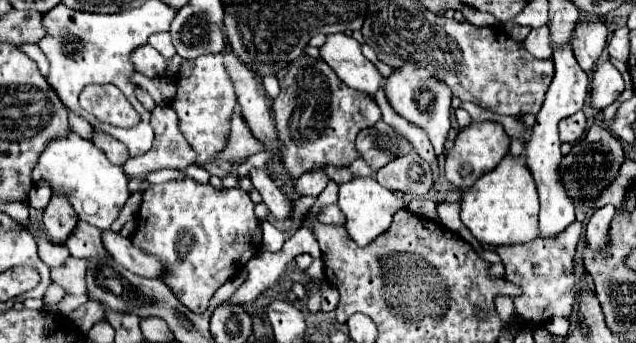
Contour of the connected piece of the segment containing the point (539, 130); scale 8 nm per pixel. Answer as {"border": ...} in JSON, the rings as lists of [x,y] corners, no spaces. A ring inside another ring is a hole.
{"border":[[[571,38],[553,52],[553,62],[555,62],[555,76],[545,94],[545,102],[541,112],[537,114],[537,122],[531,130],[531,138],[525,146],[525,162],[527,168],[535,180],[537,192],[539,192],[539,228],[541,228],[541,238],[553,238],[557,234],[561,234],[569,224],[575,222],[575,208],[571,198],[565,194],[565,188],[561,186],[559,180],[559,162],[561,162],[561,140],[559,140],[559,132],[557,132],[557,124],[559,120],[579,112],[583,108],[583,102],[587,98],[589,92],[589,76],[579,68],[575,56],[573,56],[573,46],[571,46]]]}

